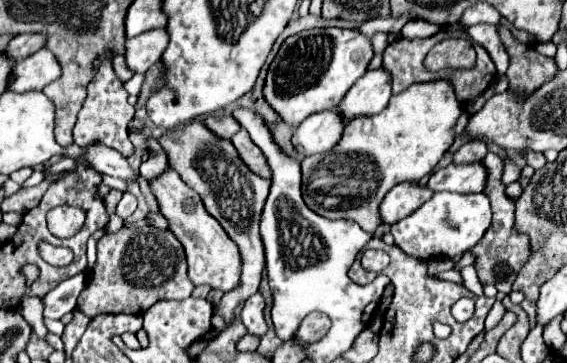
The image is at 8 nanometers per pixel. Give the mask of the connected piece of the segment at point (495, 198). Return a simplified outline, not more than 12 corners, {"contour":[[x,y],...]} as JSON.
{"contour":[[488,152],[492,224],[470,250],[484,284],[510,294],[526,264],[530,238],[514,230],[502,158]]}

